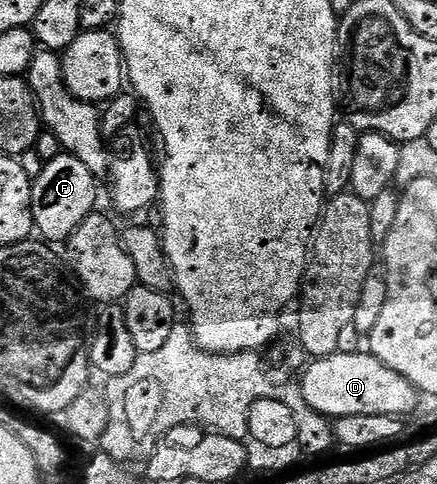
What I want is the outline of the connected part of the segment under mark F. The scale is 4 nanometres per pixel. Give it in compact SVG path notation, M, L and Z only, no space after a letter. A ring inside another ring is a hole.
M68 154L56 156L42 168L45 169L33 180L33 223L47 239L65 242L88 216L94 215L99 180L77 156Z

